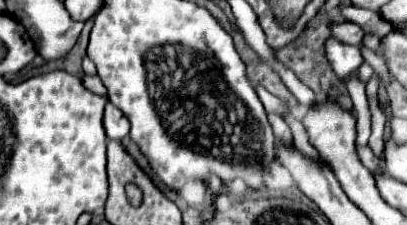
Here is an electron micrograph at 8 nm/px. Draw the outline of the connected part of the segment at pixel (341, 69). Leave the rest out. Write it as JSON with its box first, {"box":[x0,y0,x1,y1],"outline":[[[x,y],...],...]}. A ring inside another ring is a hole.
{"box":[325,39,363,79],"outline":[[[329,39],[325,45],[325,51],[333,65],[334,72],[341,79],[349,77],[363,63],[361,51],[357,47],[341,43],[337,39]]]}

